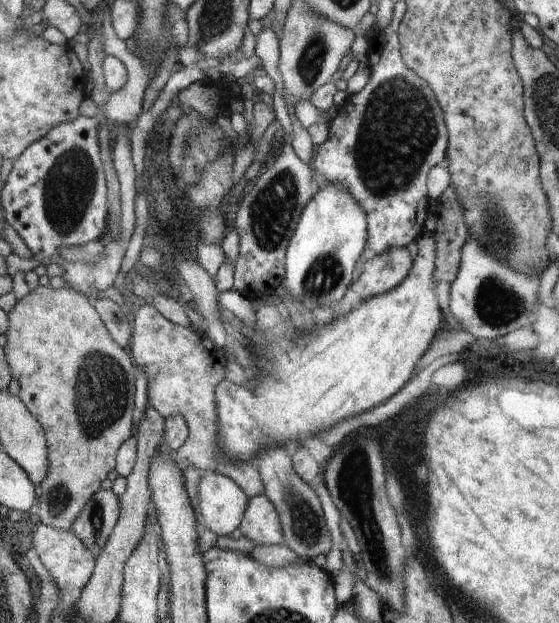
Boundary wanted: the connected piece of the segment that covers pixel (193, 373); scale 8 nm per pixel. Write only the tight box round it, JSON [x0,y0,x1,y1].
[128,304,265,499]

